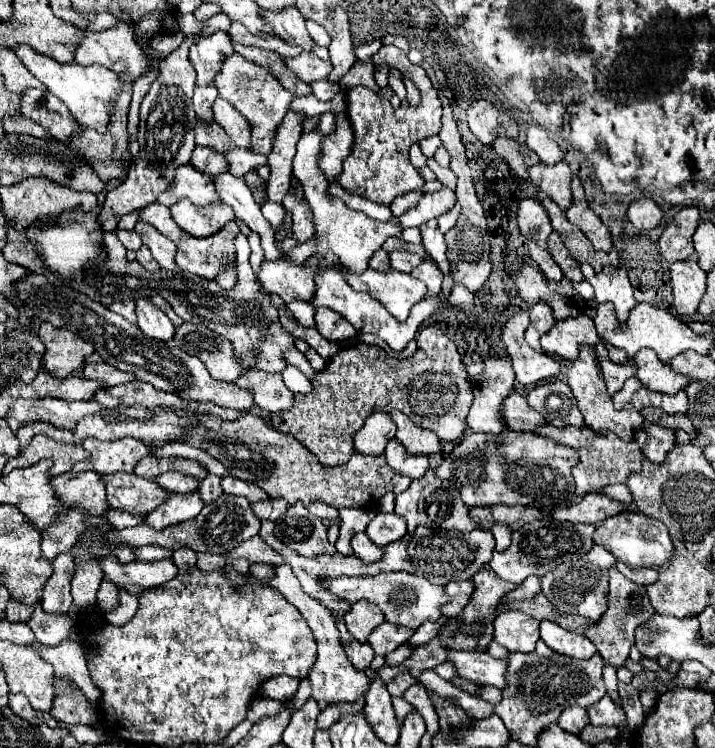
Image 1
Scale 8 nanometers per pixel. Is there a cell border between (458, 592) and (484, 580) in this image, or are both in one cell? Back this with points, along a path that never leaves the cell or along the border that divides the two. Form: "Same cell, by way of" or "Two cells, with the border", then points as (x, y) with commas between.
Two cells, with the border (458, 619), (474, 592), (474, 584), (471, 580)

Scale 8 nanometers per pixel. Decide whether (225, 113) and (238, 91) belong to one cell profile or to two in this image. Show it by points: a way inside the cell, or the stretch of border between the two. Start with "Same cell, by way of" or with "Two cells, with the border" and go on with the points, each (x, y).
Two cells, with the border (219, 96), (228, 101), (228, 103), (231, 103), (246, 117), (248, 123), (252, 126), (251, 147), (249, 150)

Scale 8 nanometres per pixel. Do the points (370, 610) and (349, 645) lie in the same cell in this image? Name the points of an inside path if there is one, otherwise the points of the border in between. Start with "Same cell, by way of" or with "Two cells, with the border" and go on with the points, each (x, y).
Two cells, with the border (343, 618), (345, 626), (348, 628), (349, 634), (352, 634), (353, 638), (357, 639), (357, 642), (367, 642)

